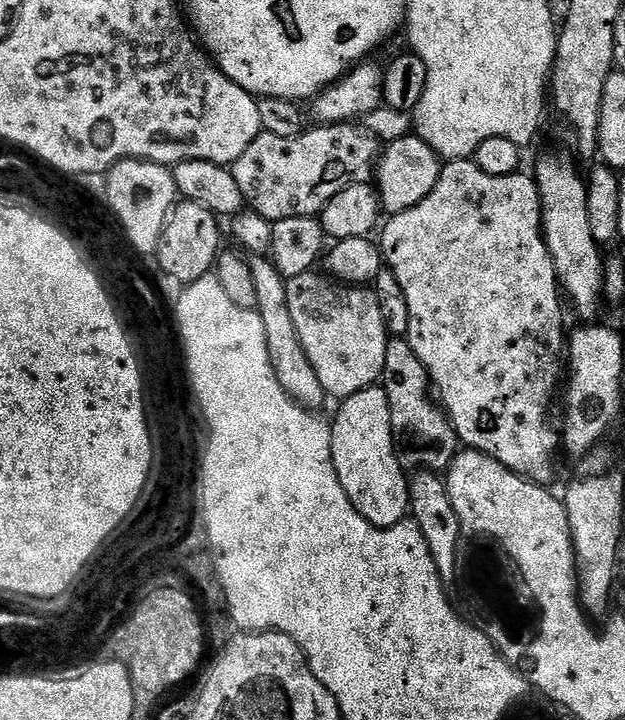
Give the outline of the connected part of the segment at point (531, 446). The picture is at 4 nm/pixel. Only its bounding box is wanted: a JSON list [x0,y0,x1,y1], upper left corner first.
[378,159,566,482]

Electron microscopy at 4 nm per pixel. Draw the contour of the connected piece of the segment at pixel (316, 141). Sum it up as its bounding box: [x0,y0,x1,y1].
[230,122,381,222]

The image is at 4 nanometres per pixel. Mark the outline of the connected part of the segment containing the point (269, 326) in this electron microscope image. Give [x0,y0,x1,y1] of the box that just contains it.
[251,255,326,410]

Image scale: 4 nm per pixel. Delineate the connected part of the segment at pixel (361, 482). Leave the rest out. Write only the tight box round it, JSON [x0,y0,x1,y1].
[331,386,409,528]

